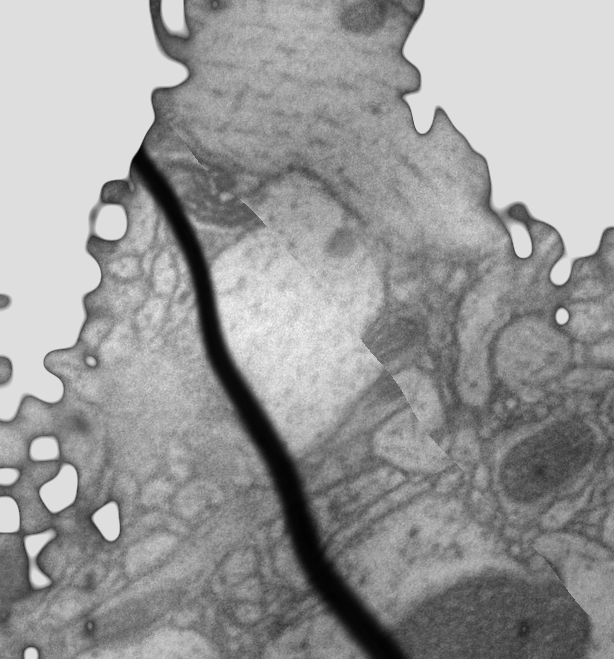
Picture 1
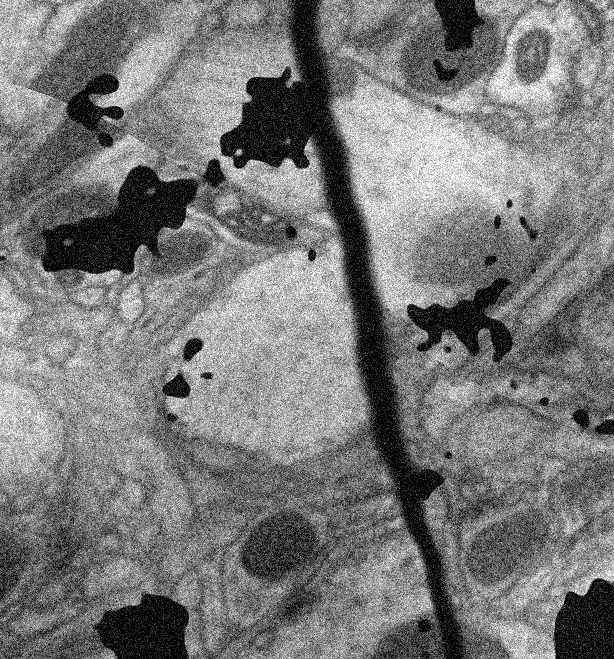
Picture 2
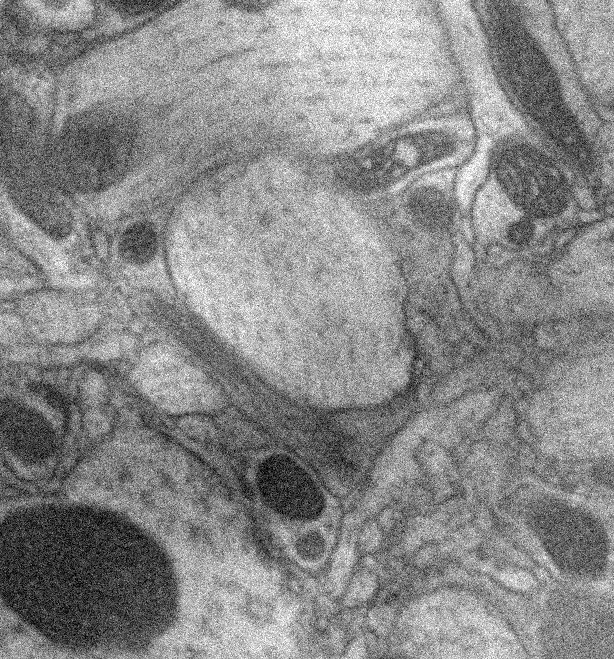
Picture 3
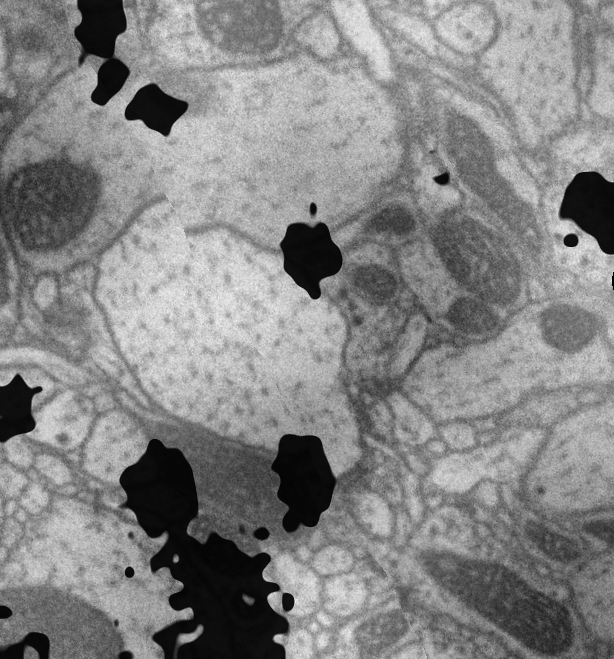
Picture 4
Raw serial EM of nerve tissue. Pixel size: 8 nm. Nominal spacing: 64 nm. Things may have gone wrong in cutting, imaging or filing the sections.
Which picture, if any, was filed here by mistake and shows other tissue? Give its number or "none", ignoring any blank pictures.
none

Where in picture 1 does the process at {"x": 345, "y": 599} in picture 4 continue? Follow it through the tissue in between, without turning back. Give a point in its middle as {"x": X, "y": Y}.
{"x": 160, "y": 547}

